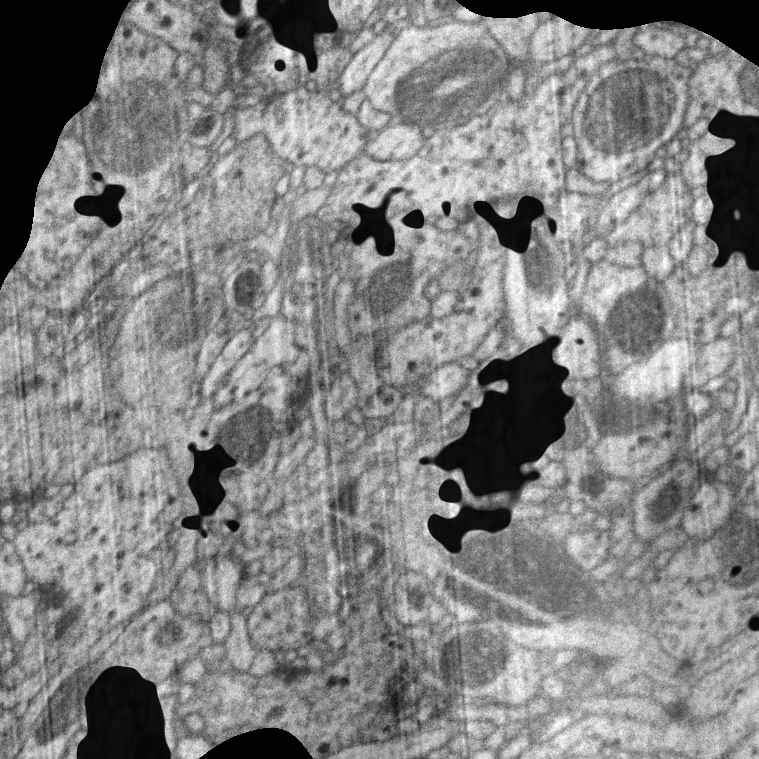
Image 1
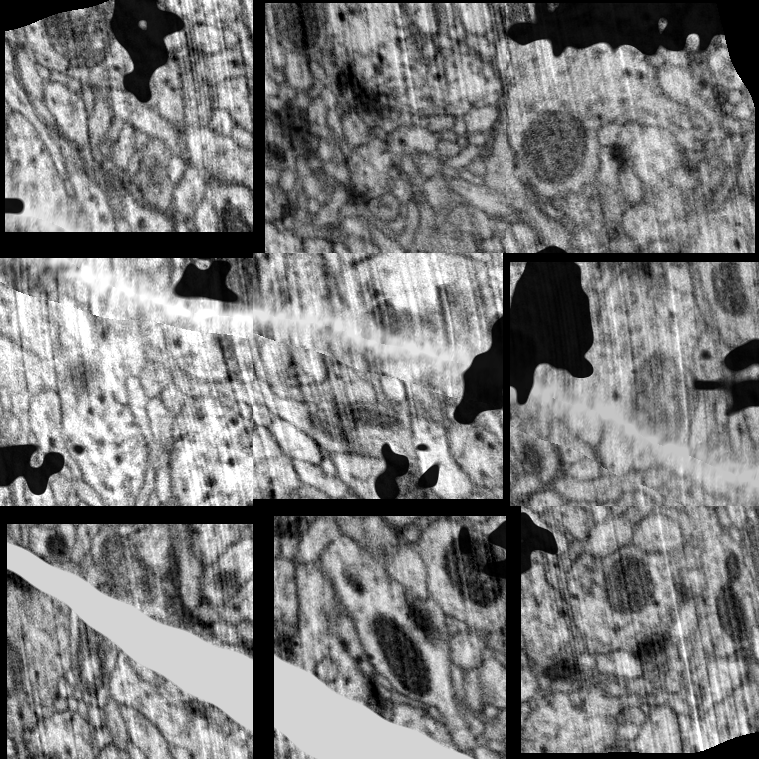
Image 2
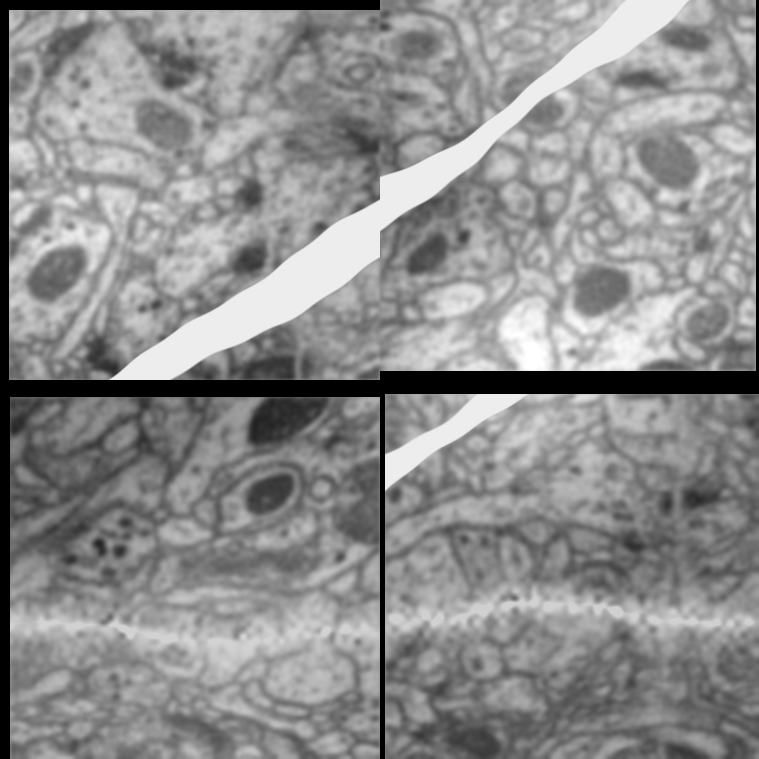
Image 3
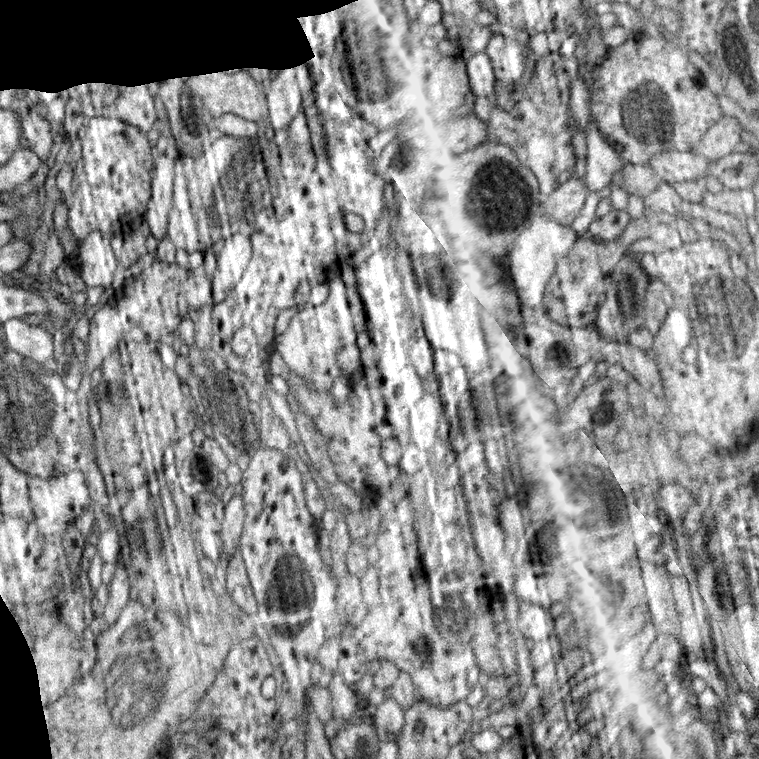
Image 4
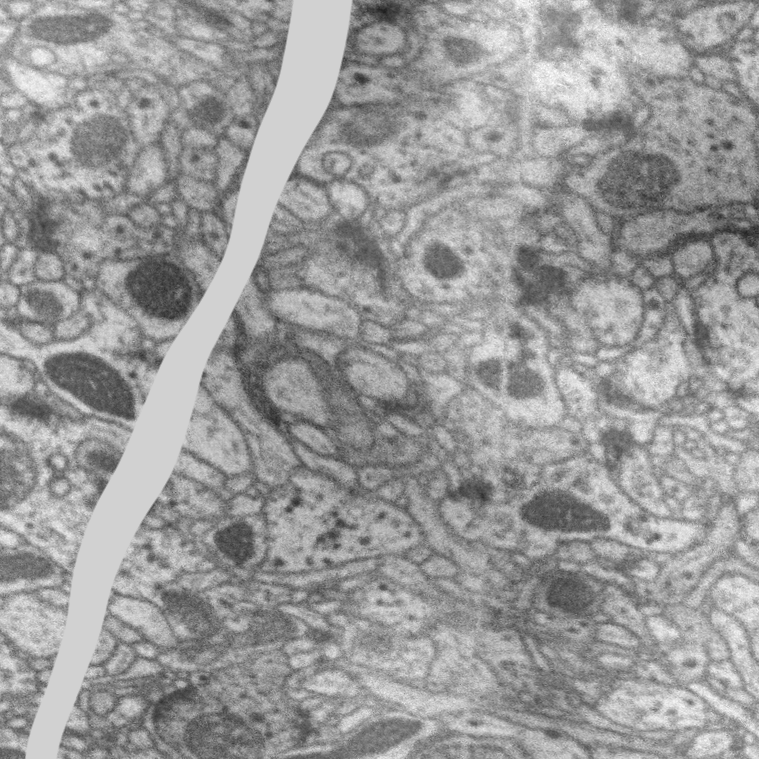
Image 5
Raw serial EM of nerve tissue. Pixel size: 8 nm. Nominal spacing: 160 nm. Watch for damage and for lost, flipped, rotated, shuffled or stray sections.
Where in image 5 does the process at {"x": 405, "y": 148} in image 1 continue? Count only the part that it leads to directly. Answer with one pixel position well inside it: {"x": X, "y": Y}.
{"x": 139, "y": 614}

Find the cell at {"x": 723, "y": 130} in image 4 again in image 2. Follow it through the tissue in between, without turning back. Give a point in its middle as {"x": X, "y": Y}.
{"x": 658, "y": 534}

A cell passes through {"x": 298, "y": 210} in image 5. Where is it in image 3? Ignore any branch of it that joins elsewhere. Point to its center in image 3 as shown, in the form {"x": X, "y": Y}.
{"x": 501, "y": 164}

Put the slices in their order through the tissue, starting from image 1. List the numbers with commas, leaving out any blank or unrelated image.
1, 4, 2, 5, 3

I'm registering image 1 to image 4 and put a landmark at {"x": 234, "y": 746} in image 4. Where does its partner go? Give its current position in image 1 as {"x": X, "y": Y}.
{"x": 104, "y": 528}

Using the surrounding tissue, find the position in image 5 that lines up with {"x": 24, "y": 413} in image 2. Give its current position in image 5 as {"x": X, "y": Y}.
{"x": 424, "y": 684}

